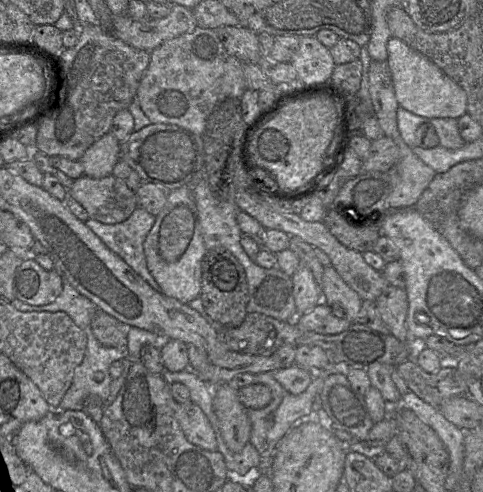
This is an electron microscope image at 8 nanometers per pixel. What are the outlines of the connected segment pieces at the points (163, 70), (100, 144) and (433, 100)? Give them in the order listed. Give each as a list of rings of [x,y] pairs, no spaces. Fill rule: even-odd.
[[[197,27],[150,52],[150,63],[140,81],[136,100],[152,124],[173,124],[202,136],[214,108],[227,98],[241,98],[246,90],[243,63],[227,53],[216,30]]]
[[[108,132],[88,147],[78,160],[84,168],[84,175],[102,178],[112,174],[120,159],[120,142]]]
[[[391,37],[387,42],[386,62],[392,74],[397,102],[405,110],[425,118],[455,118],[467,112],[467,95],[429,58]]]

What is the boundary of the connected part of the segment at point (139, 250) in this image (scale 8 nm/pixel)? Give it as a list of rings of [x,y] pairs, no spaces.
[[[138,206],[123,222],[104,224],[89,218],[85,224],[154,290],[162,293],[147,267],[143,249],[145,238],[155,221],[156,216]]]

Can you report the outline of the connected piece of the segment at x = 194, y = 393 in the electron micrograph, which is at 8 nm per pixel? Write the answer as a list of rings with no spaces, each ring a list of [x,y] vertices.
[[[185,369],[180,372],[170,372],[164,370],[161,374],[162,378],[169,385],[178,382],[185,385],[190,392],[190,400],[199,406],[207,416],[213,430],[220,432],[216,414],[213,410],[213,394],[212,388],[208,384],[200,380],[191,369]]]

